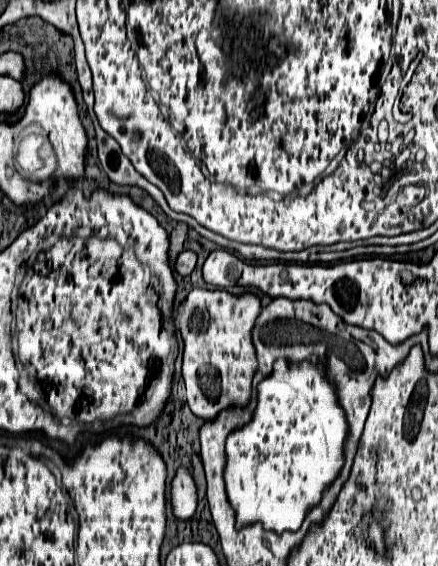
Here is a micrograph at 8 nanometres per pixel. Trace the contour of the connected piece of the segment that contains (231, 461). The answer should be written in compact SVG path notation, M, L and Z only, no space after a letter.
M277 361L271 377L259 383L259 403L253 421L227 437L227 467L225 485L227 497L237 511L237 525L261 521L265 529L275 533L297 531L307 511L321 499L321 491L329 485L343 467L343 441L347 437L345 411L337 403L335 387L325 379L321 363L289 365Z

